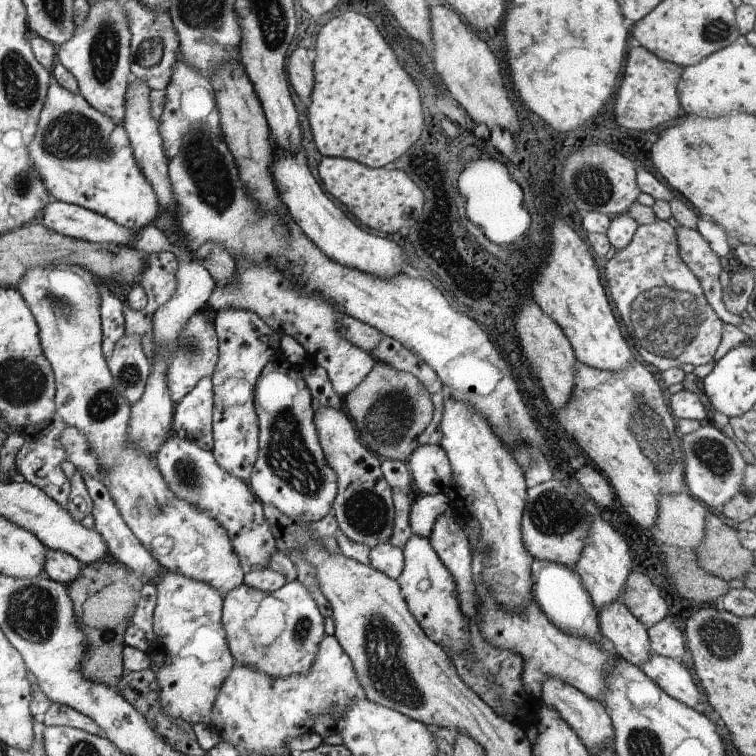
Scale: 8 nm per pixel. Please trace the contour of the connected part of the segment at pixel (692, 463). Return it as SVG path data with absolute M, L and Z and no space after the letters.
M710 420L702 422L696 432L681 435L681 440L686 462L684 480L688 494L712 507L712 511L720 511L732 496L740 492L747 466L736 446L736 440L725 436Z

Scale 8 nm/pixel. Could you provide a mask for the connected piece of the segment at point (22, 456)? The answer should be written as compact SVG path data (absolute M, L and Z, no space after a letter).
M50 416L46 423L38 426L30 426L30 430L24 430L19 434L25 438L25 444L17 455L17 473L29 484L37 485L53 498L62 508L69 504L69 496L72 494L71 482L62 471L62 462L66 458L66 448L62 446L62 432L66 430L66 422L60 417Z

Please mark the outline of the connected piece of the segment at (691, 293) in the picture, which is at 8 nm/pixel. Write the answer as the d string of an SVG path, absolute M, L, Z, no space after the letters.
M667 221L640 225L630 244L604 268L610 300L629 330L641 362L666 371L682 364L698 367L714 359L724 322L710 307L700 280L678 254L677 230Z

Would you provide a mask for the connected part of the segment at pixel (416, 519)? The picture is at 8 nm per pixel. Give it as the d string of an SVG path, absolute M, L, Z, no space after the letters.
M436 494L422 496L418 502L414 502L409 513L411 532L423 538L429 538L432 528L436 524L436 518L453 504L452 495Z

